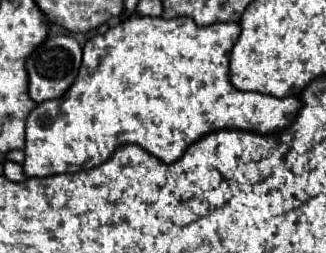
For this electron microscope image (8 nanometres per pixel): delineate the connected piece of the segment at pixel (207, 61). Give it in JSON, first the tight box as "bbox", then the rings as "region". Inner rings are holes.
{"bbox":[25,16,301,176],"region":[[[133,16],[105,34],[97,34],[83,46],[83,64],[73,86],[59,100],[41,102],[27,118],[25,174],[53,176],[59,172],[81,172],[103,164],[115,148],[137,144],[159,160],[171,164],[183,156],[187,146],[215,130],[247,130],[273,134],[285,130],[301,108],[299,94],[275,98],[259,92],[241,92],[229,80],[229,54],[241,34],[237,22],[197,26],[189,16],[173,20]]]}

